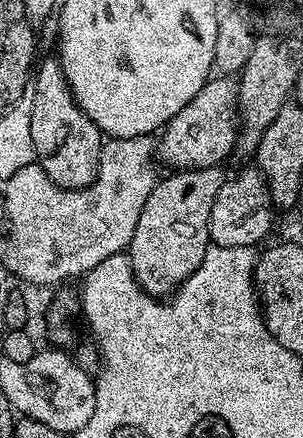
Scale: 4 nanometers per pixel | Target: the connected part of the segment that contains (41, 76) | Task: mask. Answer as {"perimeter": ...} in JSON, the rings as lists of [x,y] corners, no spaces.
{"perimeter":[[[50,57],[36,64],[31,79],[31,141],[36,162],[60,187],[86,187],[97,175],[103,136],[79,109],[67,81],[63,77],[61,60]]]}

